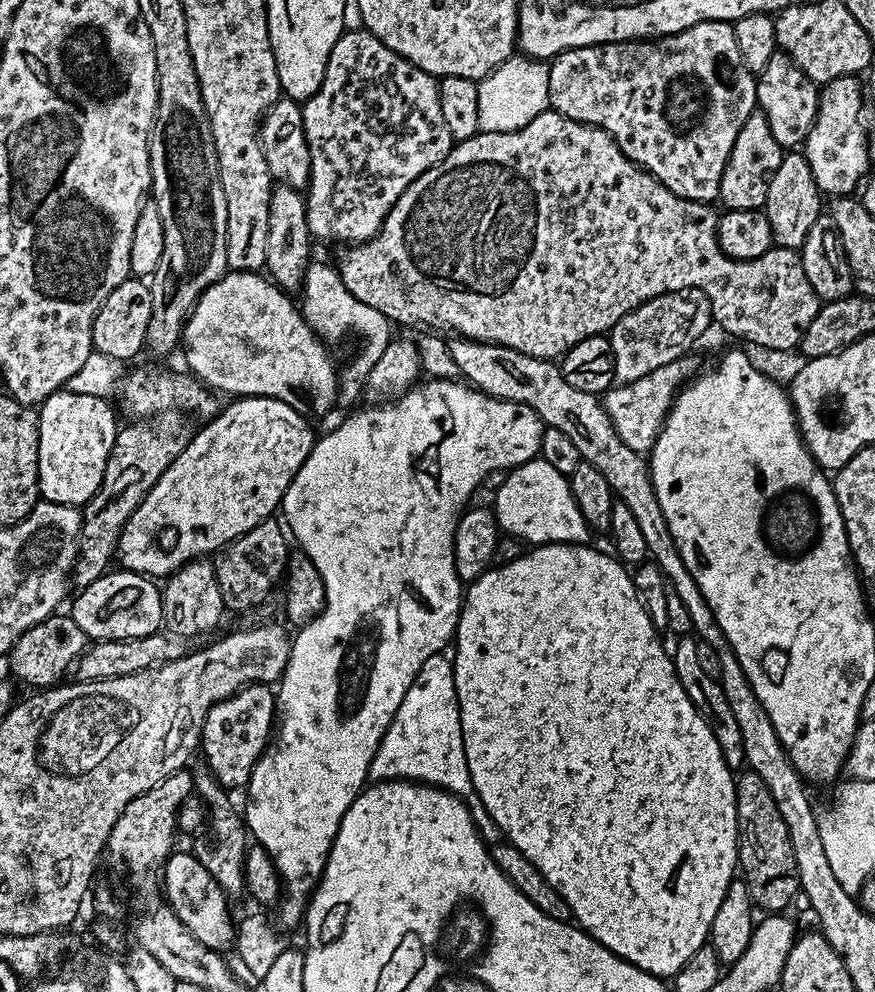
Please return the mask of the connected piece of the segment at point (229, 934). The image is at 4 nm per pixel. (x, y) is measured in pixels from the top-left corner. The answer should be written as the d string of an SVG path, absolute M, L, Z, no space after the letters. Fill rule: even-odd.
M173 851L164 863L162 896L173 914L196 935L198 942L202 942L208 948L219 953L223 953L224 948L231 949L233 947L237 929L234 927L232 912L228 909L229 897L210 874L206 865L191 851Z

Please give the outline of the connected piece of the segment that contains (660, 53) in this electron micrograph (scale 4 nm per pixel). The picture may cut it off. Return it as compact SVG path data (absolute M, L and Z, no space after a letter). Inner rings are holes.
M729 21L698 22L677 36L571 48L548 64L548 73L551 111L609 132L622 154L658 178L666 190L687 200L712 202L719 197L722 170L726 170L730 150L734 150L734 138L756 108L757 77L742 62L738 38L734 38Z

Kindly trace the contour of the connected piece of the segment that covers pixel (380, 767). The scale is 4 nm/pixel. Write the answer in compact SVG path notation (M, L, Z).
M447 655L426 658L422 670L418 670L410 690L406 690L406 698L402 698L402 706L398 706L374 754L374 762L370 762L368 774L376 782L411 780L444 789L468 805L470 818L485 844L491 846L501 843L500 827L494 818L490 818L486 806L482 806L482 798L478 798L470 778L470 766L466 762L466 750L462 742L460 703L454 686L454 670Z

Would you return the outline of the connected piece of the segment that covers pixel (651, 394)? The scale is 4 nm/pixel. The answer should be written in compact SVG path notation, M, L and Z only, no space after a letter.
M695 355L680 356L674 362L666 362L666 366L658 366L646 378L638 378L638 382L613 386L603 393L602 403L614 430L618 430L618 438L630 446L630 450L641 454L651 453L656 439L668 419L668 411L676 401L678 393L697 375Z

